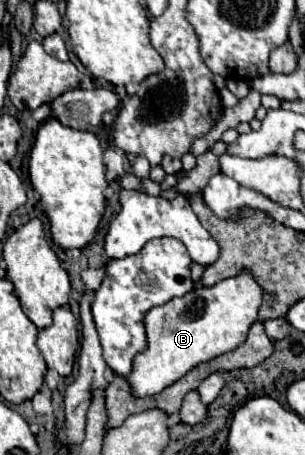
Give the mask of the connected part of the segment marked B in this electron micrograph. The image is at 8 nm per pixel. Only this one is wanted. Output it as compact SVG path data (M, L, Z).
M249 269L223 279L213 287L199 287L165 305L153 307L145 319L147 351L135 357L135 367L127 377L137 397L151 397L163 387L181 379L191 367L235 349L247 337L249 327L257 321L263 299L263 287Z

